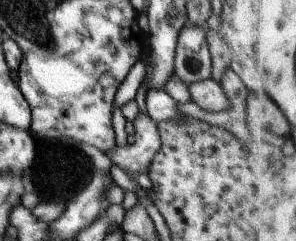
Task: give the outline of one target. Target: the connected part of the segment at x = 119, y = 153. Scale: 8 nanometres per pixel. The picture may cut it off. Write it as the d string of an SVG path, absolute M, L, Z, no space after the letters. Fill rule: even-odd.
M138 113L133 121L135 125L135 139L132 145L126 147L112 147L112 151L106 151L106 155L112 159L113 165L129 176L136 178L148 171L148 165L152 157L161 146L161 137L157 122L148 113Z

